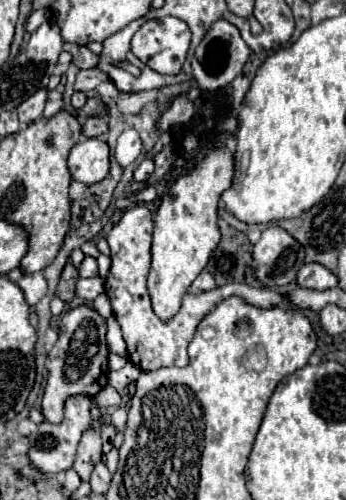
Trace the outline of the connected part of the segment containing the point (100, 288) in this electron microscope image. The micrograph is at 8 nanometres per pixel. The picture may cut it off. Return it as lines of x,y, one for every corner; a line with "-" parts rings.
99,276
88,279
79,278
76,283
76,295
87,301
93,301
95,296
103,292
105,292
104,279

